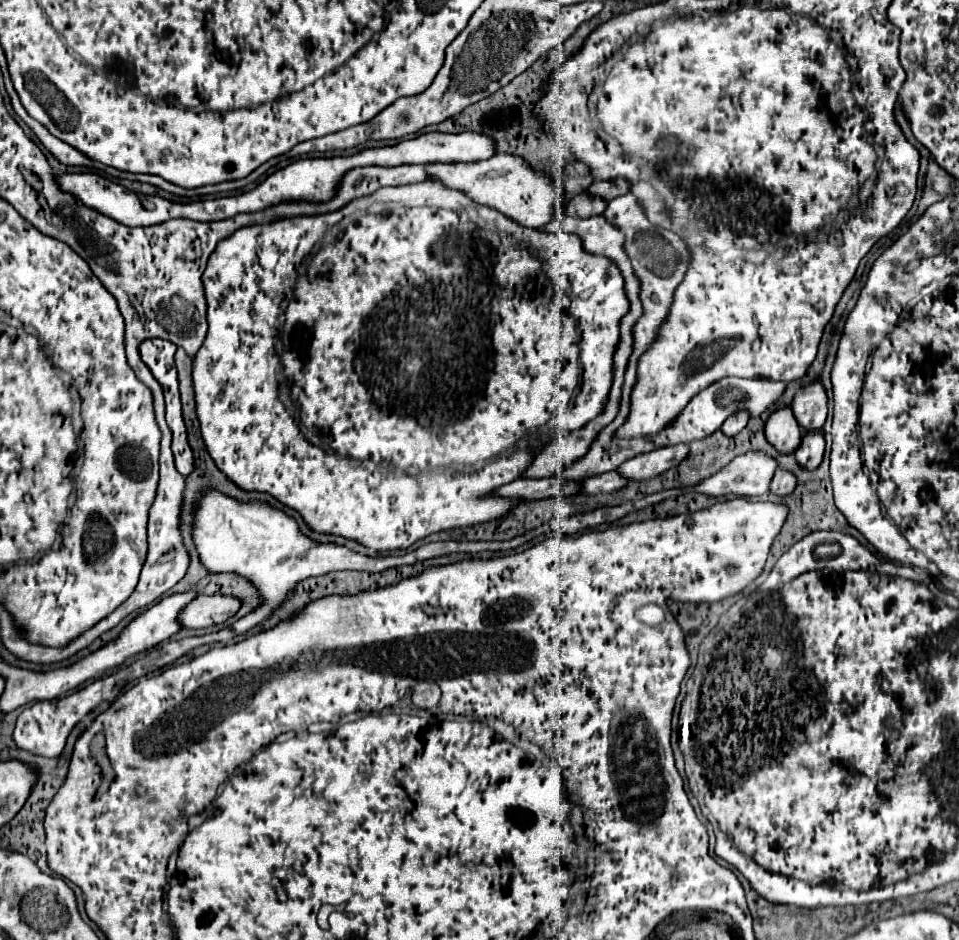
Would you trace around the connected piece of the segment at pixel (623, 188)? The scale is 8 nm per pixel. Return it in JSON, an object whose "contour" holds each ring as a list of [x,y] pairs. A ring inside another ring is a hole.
{"contour":[[[615,178],[615,180],[597,180],[597,184],[593,184],[589,188],[589,192],[595,192],[595,194],[601,194],[605,196],[605,200],[613,200],[617,196],[623,196],[631,190],[631,184],[629,180],[625,178]]]}

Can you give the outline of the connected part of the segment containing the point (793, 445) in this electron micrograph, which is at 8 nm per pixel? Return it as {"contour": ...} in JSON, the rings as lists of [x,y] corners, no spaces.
{"contour":[[[789,406],[775,410],[765,422],[767,440],[785,454],[791,454],[801,444],[801,426],[795,424],[793,410]]]}

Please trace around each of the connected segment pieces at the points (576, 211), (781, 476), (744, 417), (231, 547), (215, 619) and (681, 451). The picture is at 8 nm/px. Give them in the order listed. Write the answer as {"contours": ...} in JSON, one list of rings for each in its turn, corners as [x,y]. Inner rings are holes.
{"contours":[[[[583,192],[567,202],[567,212],[563,216],[579,216],[579,218],[591,218],[603,214],[607,208],[607,202],[601,196],[593,196],[589,192]]],[[[779,468],[775,472],[775,482],[771,484],[771,492],[777,496],[789,496],[797,486],[797,478],[791,470],[787,468]]],[[[735,412],[735,414],[729,416],[729,420],[723,424],[721,430],[723,430],[727,436],[735,436],[735,434],[739,434],[739,432],[747,426],[749,418],[751,418],[749,412]]],[[[209,492],[203,496],[201,506],[195,514],[195,526],[193,526],[193,540],[197,546],[197,552],[201,556],[201,564],[211,572],[237,572],[245,578],[249,578],[261,596],[265,598],[265,606],[255,610],[253,614],[237,620],[233,624],[233,632],[245,634],[251,628],[265,622],[265,618],[271,616],[275,608],[279,608],[285,600],[289,600],[301,580],[313,578],[313,576],[325,576],[329,572],[339,570],[365,570],[365,572],[385,572],[389,568],[399,568],[413,562],[423,562],[439,556],[449,554],[479,554],[479,552],[505,552],[513,550],[525,542],[531,540],[529,534],[507,540],[507,542],[433,542],[423,544],[415,552],[407,552],[403,556],[385,556],[385,558],[369,558],[351,552],[349,548],[335,546],[335,544],[313,544],[309,538],[299,534],[299,526],[293,518],[283,514],[277,508],[271,508],[263,502],[251,502],[241,504],[233,498],[223,496],[221,492]]],[[[199,596],[191,602],[183,616],[179,616],[183,628],[209,628],[223,624],[231,616],[235,616],[241,608],[241,600],[235,596]]],[[[677,444],[677,446],[663,446],[657,448],[655,452],[639,454],[631,462],[623,464],[617,472],[631,478],[631,480],[647,480],[655,478],[661,472],[667,472],[669,468],[675,468],[689,456],[689,446],[687,444]]]]}

